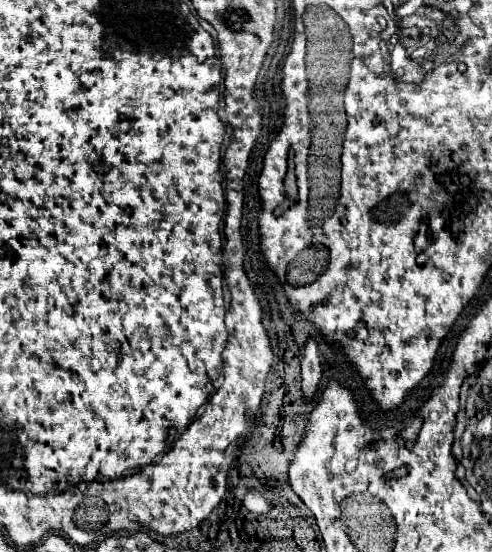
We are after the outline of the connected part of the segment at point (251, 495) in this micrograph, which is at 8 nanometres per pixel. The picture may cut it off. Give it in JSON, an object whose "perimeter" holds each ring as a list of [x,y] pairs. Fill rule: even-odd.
{"perimeter":[[[249,490],[245,500],[243,500],[243,504],[245,504],[245,508],[249,512],[257,512],[257,514],[263,514],[263,512],[271,510],[271,504],[257,490]]]}

